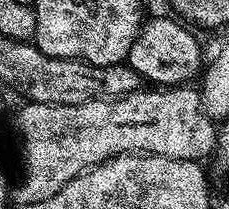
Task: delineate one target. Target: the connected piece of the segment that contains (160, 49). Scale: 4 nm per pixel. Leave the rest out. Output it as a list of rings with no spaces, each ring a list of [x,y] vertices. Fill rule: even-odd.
[[[154,17],[151,21],[149,18],[136,35],[132,51],[128,51],[125,60],[125,64],[133,67],[143,82],[154,87],[185,86],[193,82],[190,80],[194,76],[199,76],[204,65],[201,43],[189,33],[191,30],[181,20],[170,17]]]

